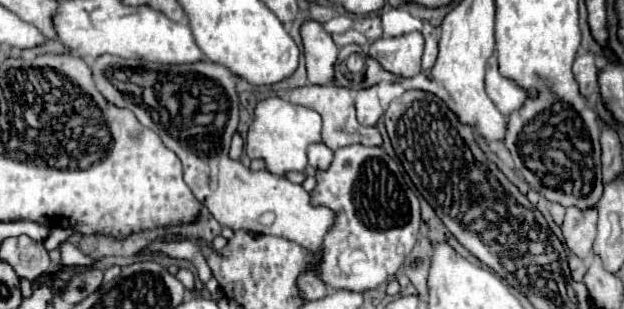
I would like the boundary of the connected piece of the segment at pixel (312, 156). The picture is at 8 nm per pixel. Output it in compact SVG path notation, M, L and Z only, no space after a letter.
M317 143L317 145L309 147L307 155L309 155L309 165L315 167L315 169L323 169L323 171L329 169L329 165L333 161L333 151L323 143Z

